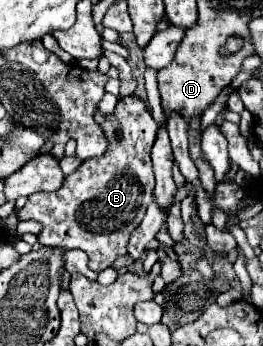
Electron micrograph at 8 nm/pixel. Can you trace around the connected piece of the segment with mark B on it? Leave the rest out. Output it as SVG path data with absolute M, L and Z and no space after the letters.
M135 95L121 99L109 119L99 113L95 119L107 135L107 153L99 159L83 161L77 171L65 177L57 191L29 195L21 211L43 223L43 231L37 235L41 245L81 249L89 255L89 269L99 273L111 267L119 255L127 253L131 231L141 223L147 205L153 199L155 179L151 167L151 147L159 125L153 121L145 101Z

